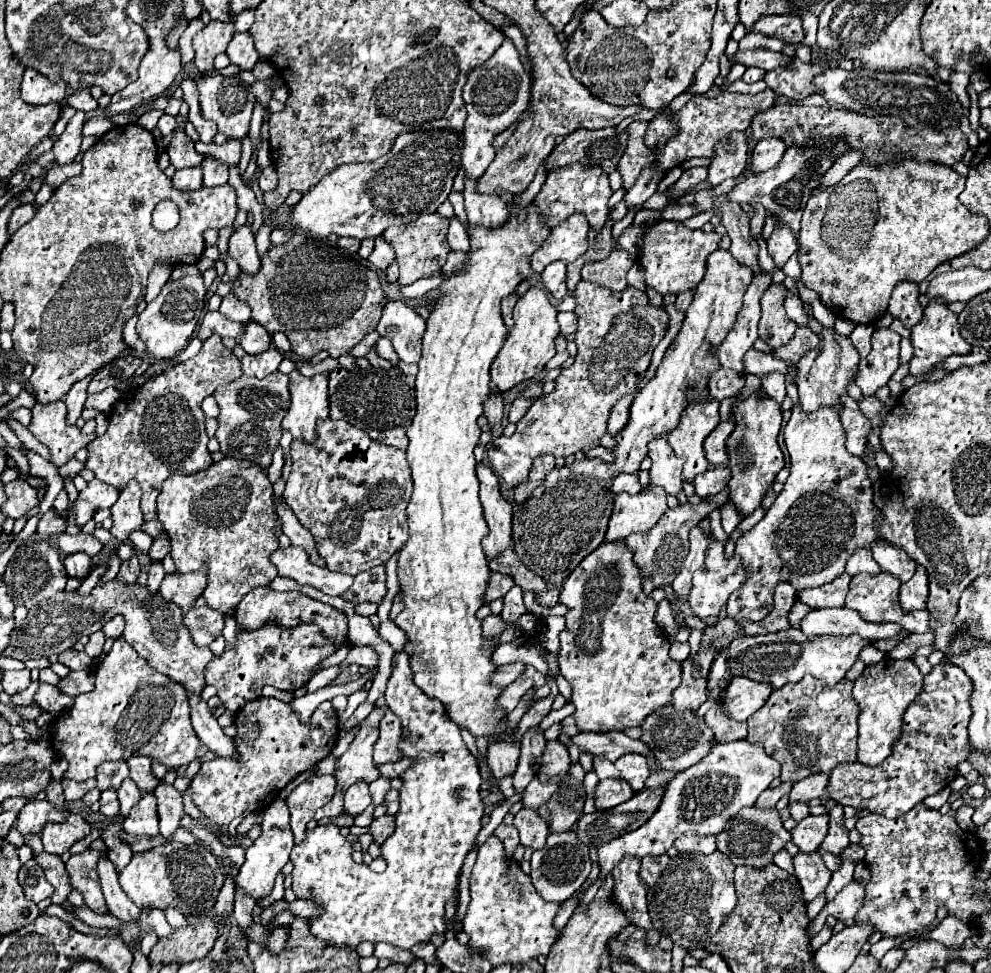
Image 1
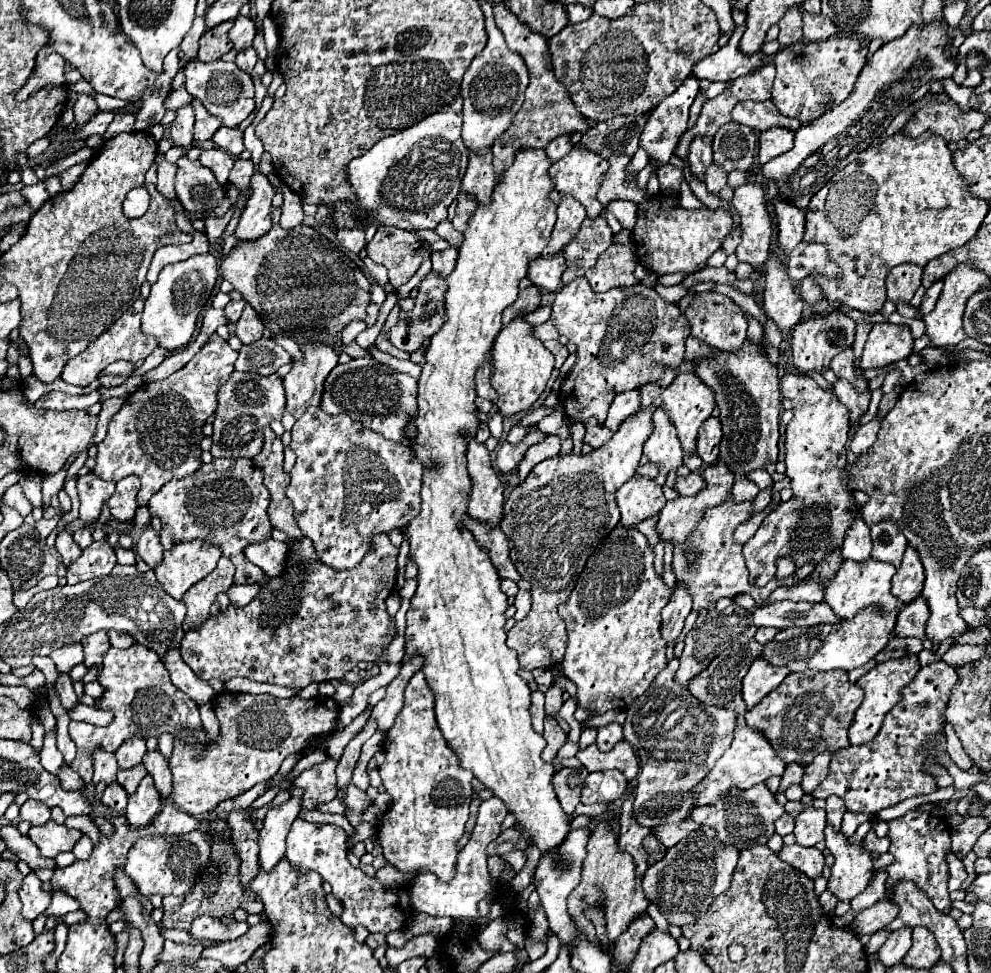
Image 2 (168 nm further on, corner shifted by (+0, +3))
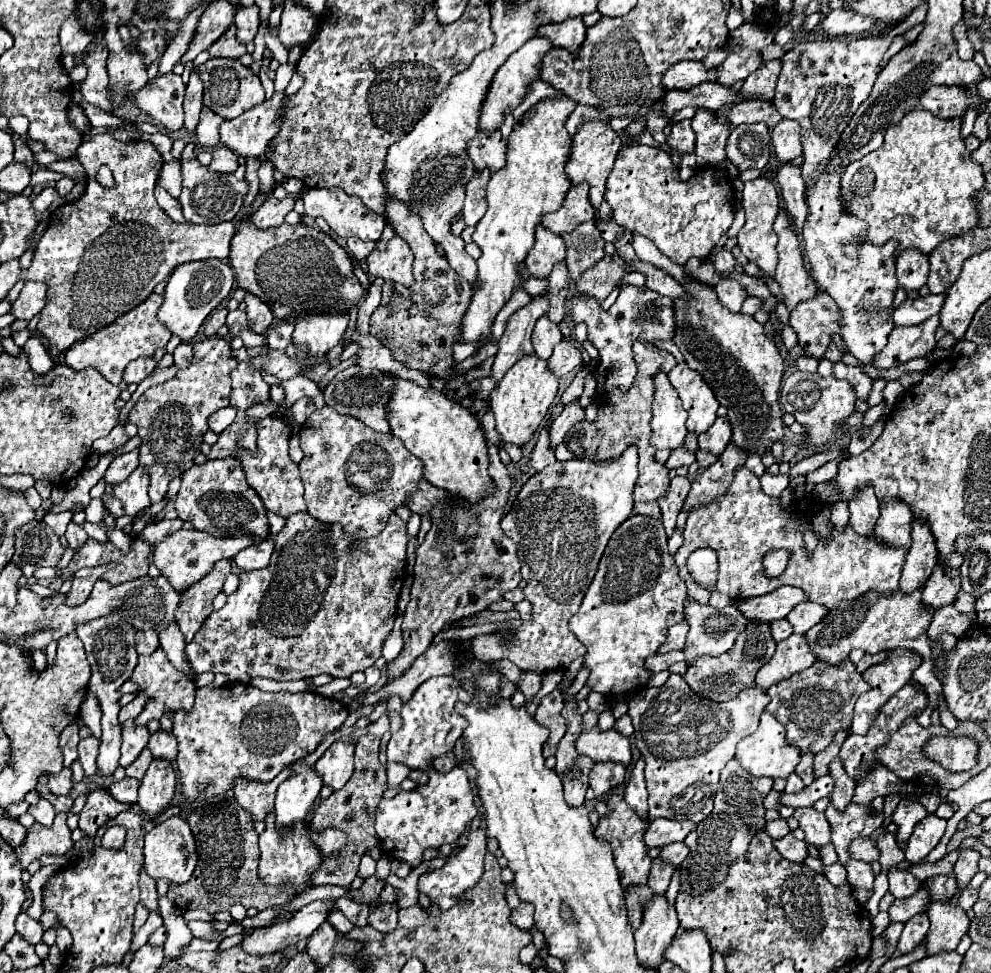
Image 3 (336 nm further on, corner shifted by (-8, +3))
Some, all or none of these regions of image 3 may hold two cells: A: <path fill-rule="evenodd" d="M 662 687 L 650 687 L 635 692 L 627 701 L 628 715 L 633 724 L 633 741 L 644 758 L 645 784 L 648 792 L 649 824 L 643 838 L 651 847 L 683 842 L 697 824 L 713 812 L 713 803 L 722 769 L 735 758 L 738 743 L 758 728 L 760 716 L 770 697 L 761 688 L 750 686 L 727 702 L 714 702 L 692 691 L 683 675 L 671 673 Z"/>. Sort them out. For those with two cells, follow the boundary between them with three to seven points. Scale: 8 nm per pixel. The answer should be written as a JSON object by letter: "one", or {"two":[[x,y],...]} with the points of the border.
{"A":{"two":[[649,820],[656,817],[665,817],[672,820],[692,820],[696,824]]}}

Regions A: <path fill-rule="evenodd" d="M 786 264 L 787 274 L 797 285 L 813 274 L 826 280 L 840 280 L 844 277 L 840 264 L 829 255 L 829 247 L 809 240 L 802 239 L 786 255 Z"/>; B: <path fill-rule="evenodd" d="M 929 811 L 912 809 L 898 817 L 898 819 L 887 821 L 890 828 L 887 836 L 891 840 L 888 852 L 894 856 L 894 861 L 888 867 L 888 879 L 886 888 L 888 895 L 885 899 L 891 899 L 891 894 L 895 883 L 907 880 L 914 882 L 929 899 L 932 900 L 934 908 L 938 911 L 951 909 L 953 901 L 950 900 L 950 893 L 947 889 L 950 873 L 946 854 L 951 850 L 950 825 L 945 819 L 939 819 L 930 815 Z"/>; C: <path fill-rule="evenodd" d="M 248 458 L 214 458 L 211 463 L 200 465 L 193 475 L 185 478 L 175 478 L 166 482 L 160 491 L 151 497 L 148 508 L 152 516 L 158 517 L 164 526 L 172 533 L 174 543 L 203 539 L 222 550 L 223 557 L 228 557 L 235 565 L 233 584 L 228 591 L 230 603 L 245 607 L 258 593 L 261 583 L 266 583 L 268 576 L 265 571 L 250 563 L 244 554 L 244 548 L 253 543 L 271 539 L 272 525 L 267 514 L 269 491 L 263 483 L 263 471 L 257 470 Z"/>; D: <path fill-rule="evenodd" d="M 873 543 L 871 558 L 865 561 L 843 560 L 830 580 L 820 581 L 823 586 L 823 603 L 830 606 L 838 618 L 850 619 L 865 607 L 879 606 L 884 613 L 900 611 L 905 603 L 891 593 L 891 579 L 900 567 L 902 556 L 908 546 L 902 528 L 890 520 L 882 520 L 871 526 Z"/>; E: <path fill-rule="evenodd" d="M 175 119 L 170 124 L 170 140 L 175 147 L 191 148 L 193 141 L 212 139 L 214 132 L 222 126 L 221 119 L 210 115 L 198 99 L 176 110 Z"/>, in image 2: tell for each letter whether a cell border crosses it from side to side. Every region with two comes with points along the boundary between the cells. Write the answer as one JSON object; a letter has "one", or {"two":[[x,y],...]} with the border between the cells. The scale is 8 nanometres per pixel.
{"A":"one","B":"one","C":{"two":[[233,583],[248,582],[250,584],[258,582],[260,584]]},"D":{"two":[[871,558],[890,562],[896,568]]},"E":{"two":[[191,103],[194,111],[192,128],[192,138],[194,140]]}}

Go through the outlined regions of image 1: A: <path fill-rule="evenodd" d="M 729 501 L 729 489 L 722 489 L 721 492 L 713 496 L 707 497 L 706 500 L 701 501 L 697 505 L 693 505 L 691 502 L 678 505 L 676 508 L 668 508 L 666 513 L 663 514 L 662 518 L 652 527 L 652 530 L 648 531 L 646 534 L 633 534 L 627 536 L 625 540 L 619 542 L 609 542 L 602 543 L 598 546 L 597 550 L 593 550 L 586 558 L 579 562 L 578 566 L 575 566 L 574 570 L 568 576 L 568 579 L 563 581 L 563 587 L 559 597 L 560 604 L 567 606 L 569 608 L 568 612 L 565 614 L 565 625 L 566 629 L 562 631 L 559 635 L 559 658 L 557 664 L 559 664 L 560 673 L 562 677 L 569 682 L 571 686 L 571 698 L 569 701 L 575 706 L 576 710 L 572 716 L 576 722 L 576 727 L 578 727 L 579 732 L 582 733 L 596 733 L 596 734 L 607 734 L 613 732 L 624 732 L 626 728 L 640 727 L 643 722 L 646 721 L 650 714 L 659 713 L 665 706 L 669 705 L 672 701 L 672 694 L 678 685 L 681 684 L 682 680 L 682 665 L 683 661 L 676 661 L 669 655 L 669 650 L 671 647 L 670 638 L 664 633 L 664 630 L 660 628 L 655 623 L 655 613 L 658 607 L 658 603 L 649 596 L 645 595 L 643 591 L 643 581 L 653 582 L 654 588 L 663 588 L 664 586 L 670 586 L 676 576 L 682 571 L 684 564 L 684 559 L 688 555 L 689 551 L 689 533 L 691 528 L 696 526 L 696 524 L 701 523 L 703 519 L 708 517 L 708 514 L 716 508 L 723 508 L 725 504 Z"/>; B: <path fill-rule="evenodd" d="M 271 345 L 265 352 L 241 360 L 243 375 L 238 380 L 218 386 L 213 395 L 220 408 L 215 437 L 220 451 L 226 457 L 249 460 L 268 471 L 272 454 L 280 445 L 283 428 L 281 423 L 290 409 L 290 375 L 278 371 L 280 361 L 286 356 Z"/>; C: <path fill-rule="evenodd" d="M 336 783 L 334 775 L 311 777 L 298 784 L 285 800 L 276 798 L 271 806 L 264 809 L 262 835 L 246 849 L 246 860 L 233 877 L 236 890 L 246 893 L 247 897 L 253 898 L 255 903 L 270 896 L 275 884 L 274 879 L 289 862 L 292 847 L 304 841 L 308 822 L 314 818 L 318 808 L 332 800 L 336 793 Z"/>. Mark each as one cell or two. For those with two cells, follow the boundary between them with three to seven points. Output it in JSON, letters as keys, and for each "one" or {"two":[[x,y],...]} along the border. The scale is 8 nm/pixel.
{"A":{"two":[[623,541],[622,543],[632,556],[642,581]]},"B":{"two":[[277,371],[271,371],[263,377],[243,375]]},"C":{"two":[[285,800],[284,803],[289,814],[292,841],[295,844]]}}

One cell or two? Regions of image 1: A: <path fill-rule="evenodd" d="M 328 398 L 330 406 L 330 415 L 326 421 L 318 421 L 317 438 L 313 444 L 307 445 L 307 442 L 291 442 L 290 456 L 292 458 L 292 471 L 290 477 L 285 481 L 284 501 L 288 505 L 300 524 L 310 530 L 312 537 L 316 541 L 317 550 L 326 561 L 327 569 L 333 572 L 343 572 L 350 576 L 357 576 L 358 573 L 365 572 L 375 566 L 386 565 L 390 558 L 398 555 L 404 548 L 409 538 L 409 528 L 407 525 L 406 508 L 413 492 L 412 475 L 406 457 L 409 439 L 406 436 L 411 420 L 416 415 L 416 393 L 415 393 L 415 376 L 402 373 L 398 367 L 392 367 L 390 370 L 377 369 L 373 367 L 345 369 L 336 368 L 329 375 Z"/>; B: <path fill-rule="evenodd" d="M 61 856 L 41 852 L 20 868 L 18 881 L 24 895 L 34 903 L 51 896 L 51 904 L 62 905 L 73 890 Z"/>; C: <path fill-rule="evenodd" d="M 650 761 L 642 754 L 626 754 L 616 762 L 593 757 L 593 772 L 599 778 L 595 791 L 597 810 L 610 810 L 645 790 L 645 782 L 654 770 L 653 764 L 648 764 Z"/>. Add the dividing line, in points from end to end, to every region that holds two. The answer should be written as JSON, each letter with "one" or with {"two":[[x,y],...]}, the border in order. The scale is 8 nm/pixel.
{"A":{"two":[[329,417],[347,421],[362,429],[372,439],[393,445],[404,451]]},"B":{"two":[[32,857],[41,867],[45,879],[53,887],[51,895]]},"C":{"two":[[599,780],[607,777],[618,777],[624,780],[634,793]]}}

